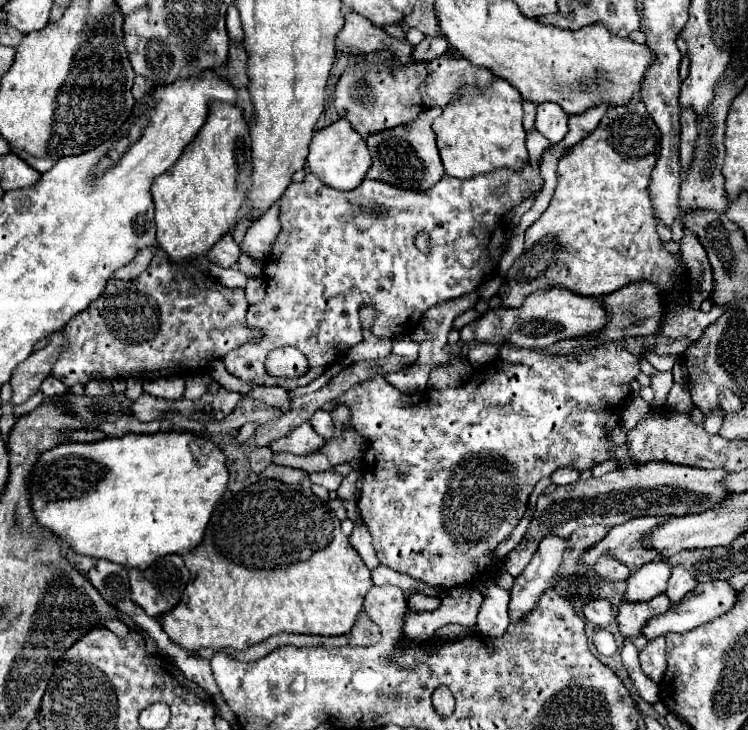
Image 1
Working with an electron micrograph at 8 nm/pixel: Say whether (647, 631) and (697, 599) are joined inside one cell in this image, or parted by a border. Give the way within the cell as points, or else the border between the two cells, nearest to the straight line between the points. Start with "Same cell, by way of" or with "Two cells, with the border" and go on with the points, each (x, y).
Same cell, by way of (694, 617)

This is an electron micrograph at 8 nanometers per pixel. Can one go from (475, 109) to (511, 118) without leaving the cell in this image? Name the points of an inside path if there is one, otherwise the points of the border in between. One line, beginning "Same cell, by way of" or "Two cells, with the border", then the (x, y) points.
Same cell, by way of (475, 123)

